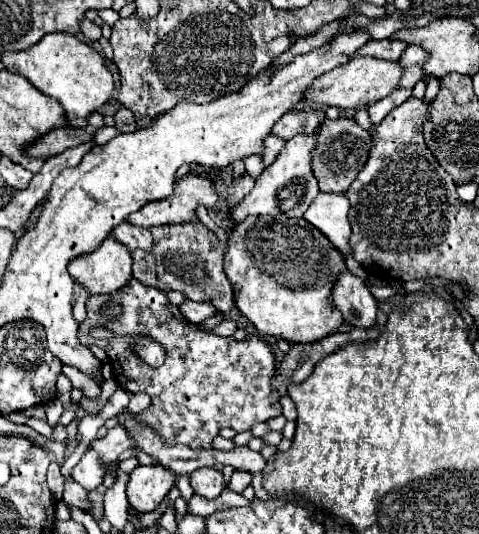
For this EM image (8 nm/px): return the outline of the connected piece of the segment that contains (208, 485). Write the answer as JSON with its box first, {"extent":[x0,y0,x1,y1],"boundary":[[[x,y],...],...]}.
{"extent":[191,468,225,500],"boundary":[[[199,468],[197,472],[191,474],[191,486],[193,486],[195,494],[213,500],[225,490],[223,472],[215,470],[215,468]]]}

